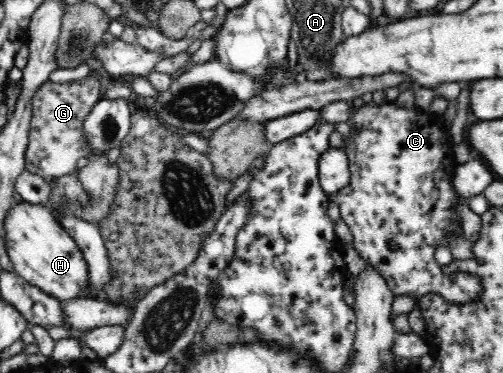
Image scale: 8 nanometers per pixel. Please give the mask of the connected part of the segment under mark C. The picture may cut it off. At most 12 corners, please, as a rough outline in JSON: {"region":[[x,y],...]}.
{"region":[[372,100],[352,112],[353,247],[394,296],[477,301],[434,258],[460,232],[450,128]]}

